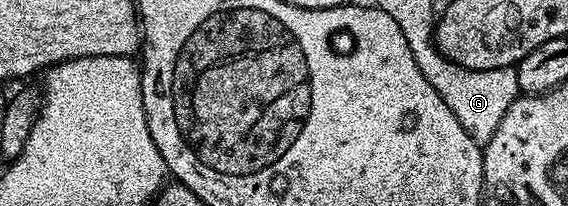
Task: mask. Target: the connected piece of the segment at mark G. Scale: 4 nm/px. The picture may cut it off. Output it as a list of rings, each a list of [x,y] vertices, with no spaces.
[[[410,31],[407,35],[407,46],[411,46],[411,54],[415,54],[415,63],[419,65],[423,78],[427,78],[431,86],[435,86],[439,98],[443,98],[443,102],[451,106],[451,114],[459,118],[459,126],[463,126],[463,130],[467,130],[467,134],[471,134],[477,144],[484,146],[491,142],[491,136],[495,134],[495,130],[499,130],[499,122],[503,122],[503,114],[507,114],[518,96],[522,95],[516,67],[467,70],[441,55],[428,31]]]

